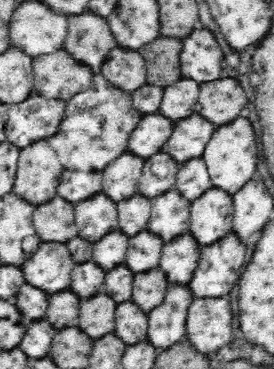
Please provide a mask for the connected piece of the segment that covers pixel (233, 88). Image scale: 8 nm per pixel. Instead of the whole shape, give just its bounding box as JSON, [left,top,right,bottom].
[195,79,247,125]

